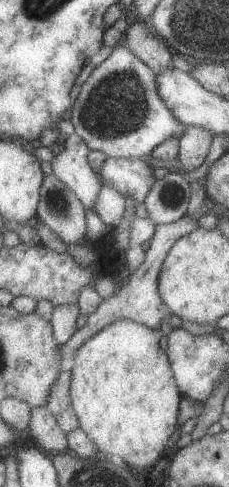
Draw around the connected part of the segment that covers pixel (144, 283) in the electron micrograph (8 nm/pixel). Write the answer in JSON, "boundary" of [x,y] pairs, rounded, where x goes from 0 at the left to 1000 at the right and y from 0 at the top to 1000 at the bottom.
{"boundary":[[[799,441],[760,458],[681,462],[655,509],[633,513],[638,526],[616,546],[603,546],[603,552],[563,567],[563,579],[537,591],[524,591],[485,612],[454,614],[428,634],[380,653],[371,667],[328,680],[328,686],[258,713],[253,735],[262,739],[319,739],[371,700],[520,655],[572,655],[576,659],[638,665],[664,676],[694,676],[712,657],[734,657],[747,645],[690,593],[690,571],[712,536],[764,497],[795,485],[843,476],[865,464],[860,454],[834,448],[830,441]]]}

